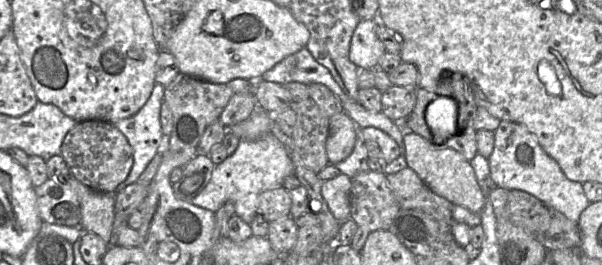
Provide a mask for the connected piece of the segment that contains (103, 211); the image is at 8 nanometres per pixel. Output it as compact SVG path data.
M70 179L72 188L77 193L81 207L80 227L99 235L105 243L112 243L114 222L114 193L94 191L77 179Z

